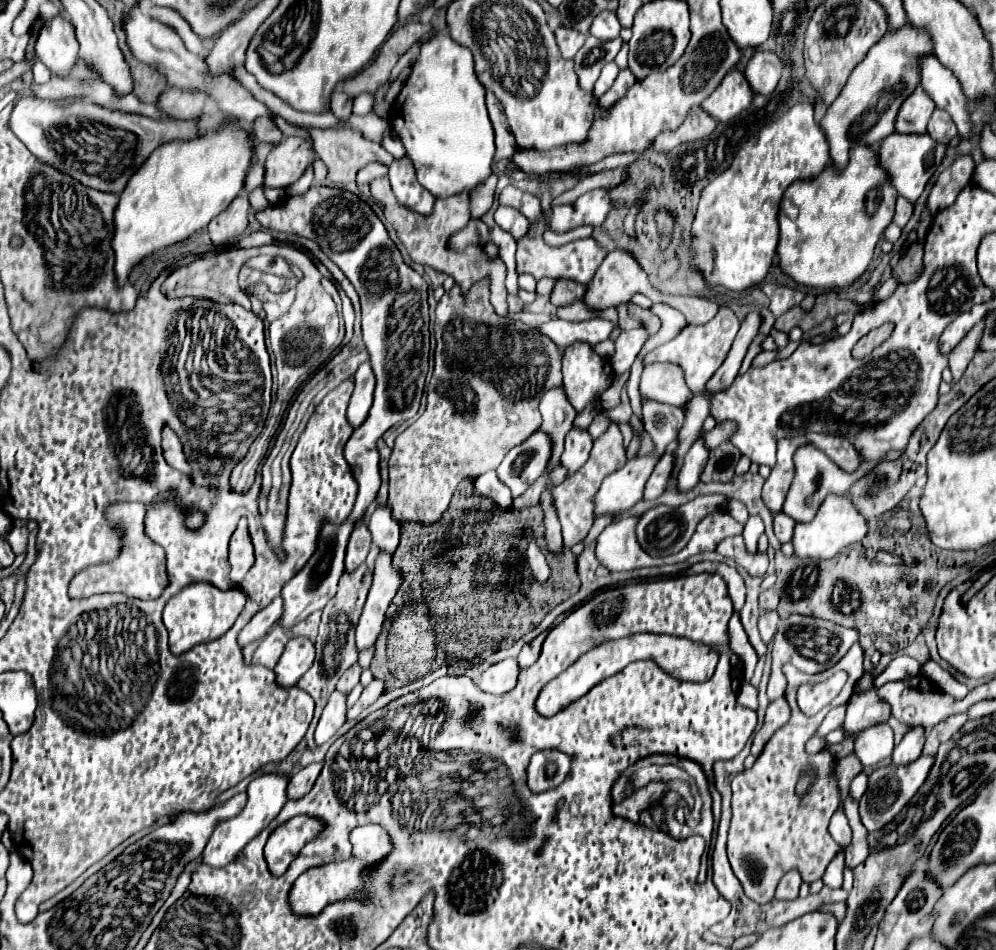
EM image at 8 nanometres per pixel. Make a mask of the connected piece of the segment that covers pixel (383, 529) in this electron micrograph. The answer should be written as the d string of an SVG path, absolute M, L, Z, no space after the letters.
M382 505L378 507L368 521L370 533L372 533L372 541L380 547L380 551L388 551L394 553L400 541L400 523L396 523L392 519L390 507Z

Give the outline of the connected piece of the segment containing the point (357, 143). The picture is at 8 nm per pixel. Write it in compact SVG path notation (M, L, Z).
M330 127L330 129L308 129L310 137L314 141L314 149L318 153L318 157L324 161L326 169L328 169L328 181L332 183L352 183L358 169L362 169L364 165L378 161L384 165L390 165L394 161L394 157L380 145L374 141L368 141L366 137L362 137L360 131L352 129L352 127Z

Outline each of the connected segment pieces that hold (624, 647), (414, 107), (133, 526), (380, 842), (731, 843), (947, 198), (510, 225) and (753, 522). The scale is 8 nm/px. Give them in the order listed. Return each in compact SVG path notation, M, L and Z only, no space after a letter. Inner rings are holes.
M632 635L624 637L618 641L606 641L588 653L584 653L574 665L570 665L566 671L562 671L558 677L548 681L538 699L536 699L536 711L542 717L552 717L560 709L566 709L570 703L578 701L582 695L586 695L594 685L600 681L612 677L614 673L622 671L628 663L640 661L640 659L652 659L660 667L664 667L666 673L670 673L676 679L684 681L706 681L712 677L718 663L718 651L712 649L710 645L702 645L690 639L678 639L678 637L668 637L668 635Z
M436 33L432 41L420 47L420 57L412 65L412 73L394 101L392 113L392 127L414 163L418 183L434 197L470 191L490 177L496 147L484 103L484 87L476 79L472 53L452 41L448 33Z
M114 503L106 509L104 515L112 525L124 529L120 553L116 559L112 559L108 563L96 563L96 565L82 569L70 581L70 597L92 597L92 595L100 595L100 593L124 593L124 595L136 597L136 599L160 597L160 593L164 591L164 585L168 585L166 557L164 557L164 549L158 543L144 537L144 505Z
M369 824L353 829L350 834L350 842L353 846L352 859L348 859L344 863L330 863L330 865L322 865L322 867L316 867L316 869L308 869L306 873L302 873L296 879L296 883L292 885L290 895L288 895L288 905L292 907L292 913L306 915L306 917L316 917L330 903L346 901L346 899L354 899L354 901L364 901L366 899L364 873L368 869L380 865L390 855L392 839L382 825Z
M856 643L850 647L846 657L840 663L836 663L838 669L848 673L848 681L842 689L842 695L838 695L828 707L824 707L814 717L802 715L796 705L796 689L800 683L808 681L806 673L800 673L794 665L786 665L784 673L788 679L786 699L792 711L790 719L766 743L764 751L760 753L752 769L742 771L732 781L734 797L732 797L732 823L728 831L728 859L734 869L734 875L744 887L744 893L760 905L774 899L776 885L788 869L800 869L802 879L806 883L812 883L824 875L828 863L842 849L828 833L830 817L840 807L840 789L836 787L834 781L834 767L836 767L834 757L828 753L828 749L822 749L816 755L808 755L804 747L806 741L818 731L826 713L838 705L844 705L850 699L854 685L864 673L862 661L864 651ZM804 765L812 765L816 769L816 783L812 785L810 795L798 797L794 793L794 785Z
M966 155L966 157L958 157L954 161L954 165L950 165L946 171L942 171L926 199L928 211L932 215L936 215L942 209L948 209L958 193L970 183L970 175L974 171L974 161Z
M498 207L496 213L494 213L494 221L504 229L508 231L514 239L520 239L522 235L518 235L518 211L512 209L512 207Z
M750 517L748 523L744 525L744 531L742 531L742 537L746 541L746 547L750 553L756 553L756 545L758 545L758 537L764 533L764 525L762 525L762 519L760 517Z

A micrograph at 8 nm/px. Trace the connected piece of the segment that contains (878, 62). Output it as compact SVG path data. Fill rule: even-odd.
M906 23L900 29L888 31L856 65L856 69L850 73L850 79L838 99L828 107L824 119L820 121L820 127L826 133L828 145L830 145L830 159L838 169L844 169L848 163L848 153L854 141L878 147L882 139L886 139L890 133L894 133L894 121L898 115L900 105L904 99L920 85L920 57L926 57L932 53L932 41L926 29L912 27ZM880 99L886 99L886 107L880 111L878 103Z

